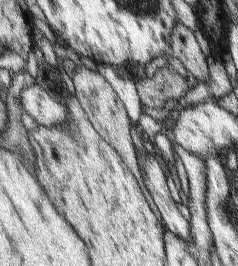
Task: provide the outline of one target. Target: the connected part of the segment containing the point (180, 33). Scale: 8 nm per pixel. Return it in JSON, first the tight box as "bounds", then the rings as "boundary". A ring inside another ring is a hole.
{"bounds":[169,23,208,82],"boundary":[[[181,23],[173,28],[173,36],[170,38],[169,52],[190,72],[199,82],[205,82],[208,77],[206,58],[203,57],[199,44],[193,37],[193,31]]]}

